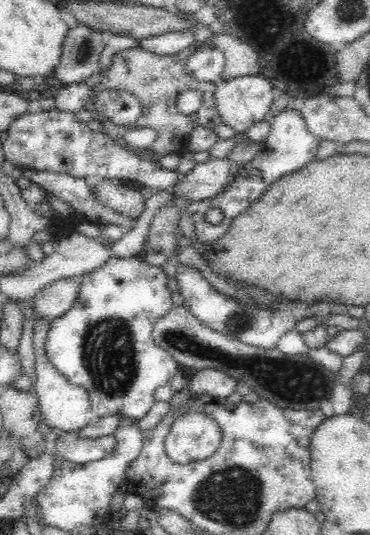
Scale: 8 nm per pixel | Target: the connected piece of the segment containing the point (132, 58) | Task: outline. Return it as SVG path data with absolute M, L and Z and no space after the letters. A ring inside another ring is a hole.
M136 47L130 50L124 50L120 52L114 62L109 67L109 70L105 72L105 78L93 88L96 93L101 92L102 90L126 90L128 93L132 94L143 106L142 114L140 118L137 118L132 124L129 125L114 125L113 122L104 120L104 132L114 139L114 142L125 145L125 138L123 136L126 134L126 131L134 130L138 127L148 127L153 128L158 133L156 142L149 146L148 148L135 148L132 149L130 146L127 146L129 150L134 152L140 159L148 160L154 163L158 163L162 156L165 156L169 153L182 153L190 140L190 134L194 130L195 126L205 126L206 128L212 128L221 123L220 113L216 108L216 102L214 94L216 92L216 84L212 82L199 82L198 80L192 78L188 71L186 71L186 60L191 56L193 48L185 49L174 56L164 55L159 56L142 48ZM187 90L195 90L202 94L202 104L196 110L195 113L190 115L184 115L176 107L178 96Z

